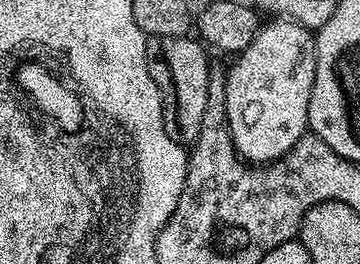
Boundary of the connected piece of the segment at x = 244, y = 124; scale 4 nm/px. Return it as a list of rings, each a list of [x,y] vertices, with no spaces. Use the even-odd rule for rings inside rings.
[[[283,20],[269,21],[256,34],[255,40],[246,47],[246,49],[238,55],[235,55],[233,64],[229,70],[226,70],[224,79],[224,117],[228,124],[228,130],[232,134],[232,142],[236,145],[236,153],[241,158],[252,164],[271,164],[280,158],[283,154],[289,154],[294,148],[294,144],[298,144],[298,140],[304,137],[308,130],[308,105],[310,104],[310,92],[314,88],[314,72],[316,71],[316,39],[309,31],[303,30],[298,24],[293,22],[285,22]]]

